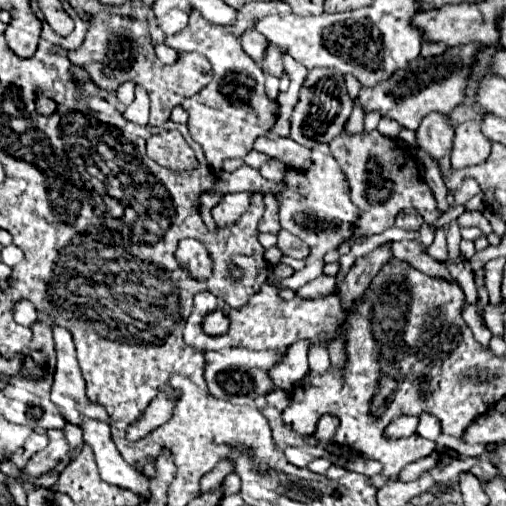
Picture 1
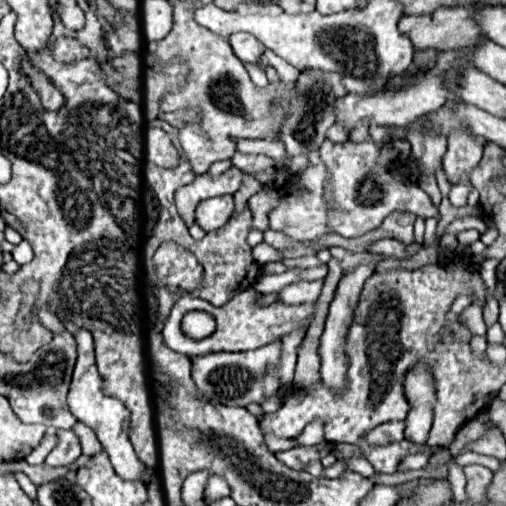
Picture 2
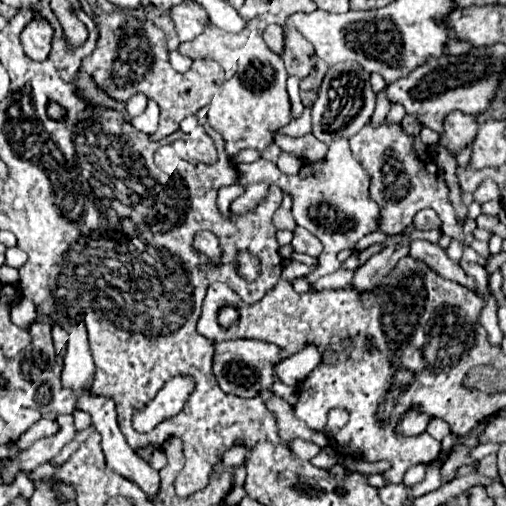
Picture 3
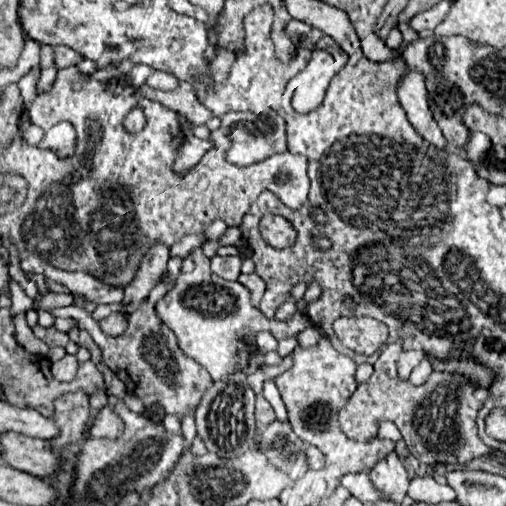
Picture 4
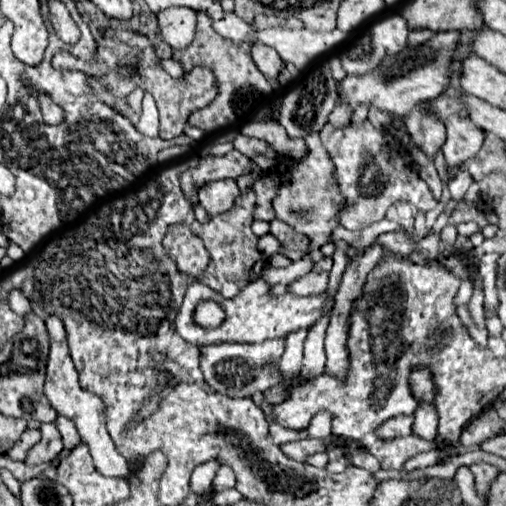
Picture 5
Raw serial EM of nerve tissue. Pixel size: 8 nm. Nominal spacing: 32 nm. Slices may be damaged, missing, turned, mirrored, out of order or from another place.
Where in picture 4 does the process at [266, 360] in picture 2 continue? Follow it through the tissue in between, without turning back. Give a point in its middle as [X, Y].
[256, 131]

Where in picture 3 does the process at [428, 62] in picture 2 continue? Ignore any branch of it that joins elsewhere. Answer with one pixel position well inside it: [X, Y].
[455, 47]

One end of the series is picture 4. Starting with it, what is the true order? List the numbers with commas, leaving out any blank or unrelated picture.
4, 3, 1, 5, 2

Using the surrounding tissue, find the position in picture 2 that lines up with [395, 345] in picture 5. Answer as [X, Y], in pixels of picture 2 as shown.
[392, 351]

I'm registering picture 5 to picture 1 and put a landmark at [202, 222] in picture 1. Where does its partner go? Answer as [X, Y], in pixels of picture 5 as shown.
[191, 207]

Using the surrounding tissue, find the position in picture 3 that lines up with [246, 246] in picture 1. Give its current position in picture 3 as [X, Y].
[261, 240]

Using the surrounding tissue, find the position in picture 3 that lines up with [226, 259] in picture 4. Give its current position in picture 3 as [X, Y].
[303, 251]

